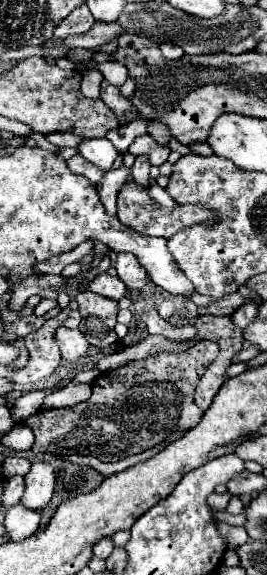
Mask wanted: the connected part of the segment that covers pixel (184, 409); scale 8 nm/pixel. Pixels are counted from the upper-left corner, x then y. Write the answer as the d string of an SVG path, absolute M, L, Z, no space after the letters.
M192 347L180 355L156 353L100 373L94 379L88 401L64 409L38 409L22 421L36 437L32 453L78 453L110 463L156 447L178 429L196 427L204 413L194 403L194 389L208 363L214 359L216 349L208 349L204 353Z

